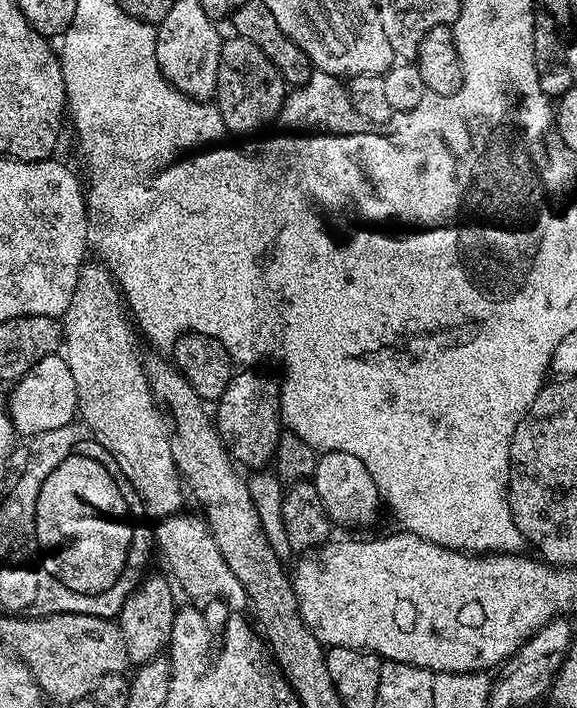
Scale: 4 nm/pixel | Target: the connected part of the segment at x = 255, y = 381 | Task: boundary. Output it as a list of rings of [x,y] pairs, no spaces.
[[[240,370],[233,375],[226,394],[222,394],[220,400],[214,404],[214,419],[216,429],[219,430],[224,444],[228,447],[228,453],[237,465],[260,470],[273,463],[276,447],[282,435],[282,417],[280,415],[280,386],[274,379],[268,376],[259,376],[256,370]]]

